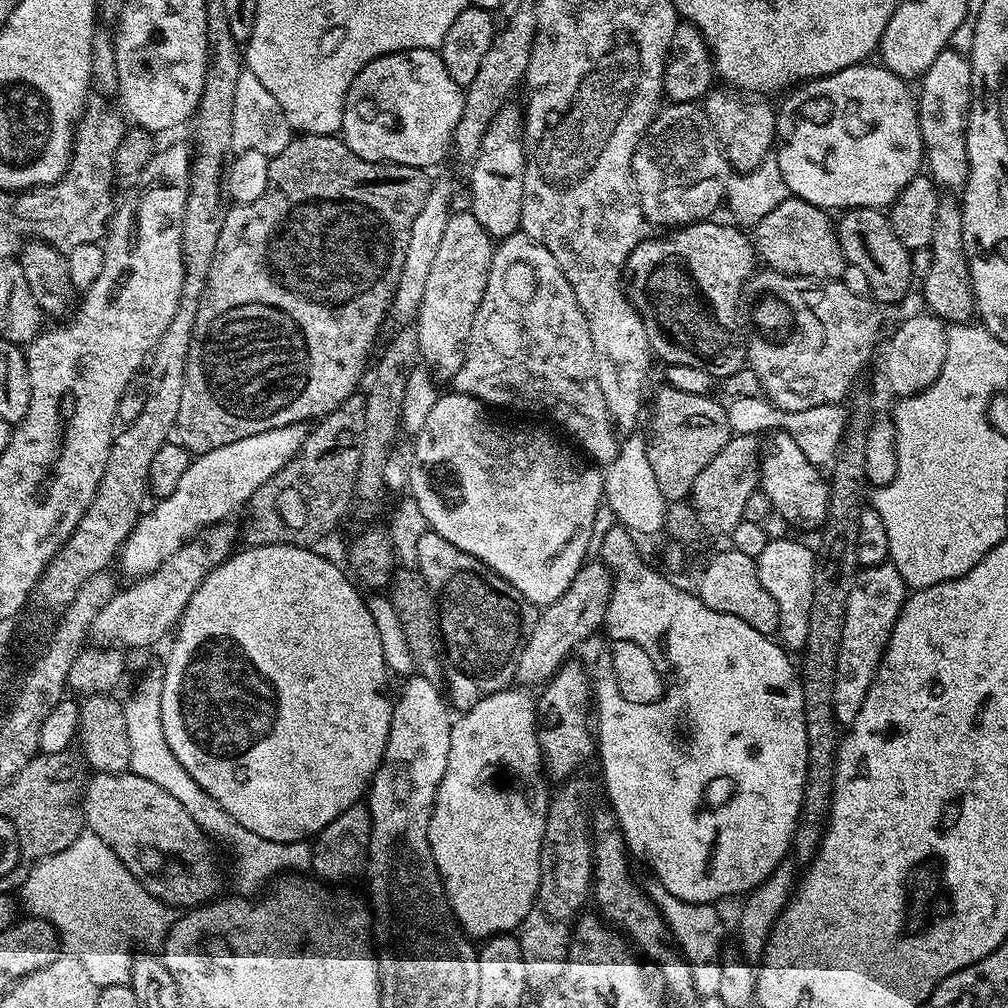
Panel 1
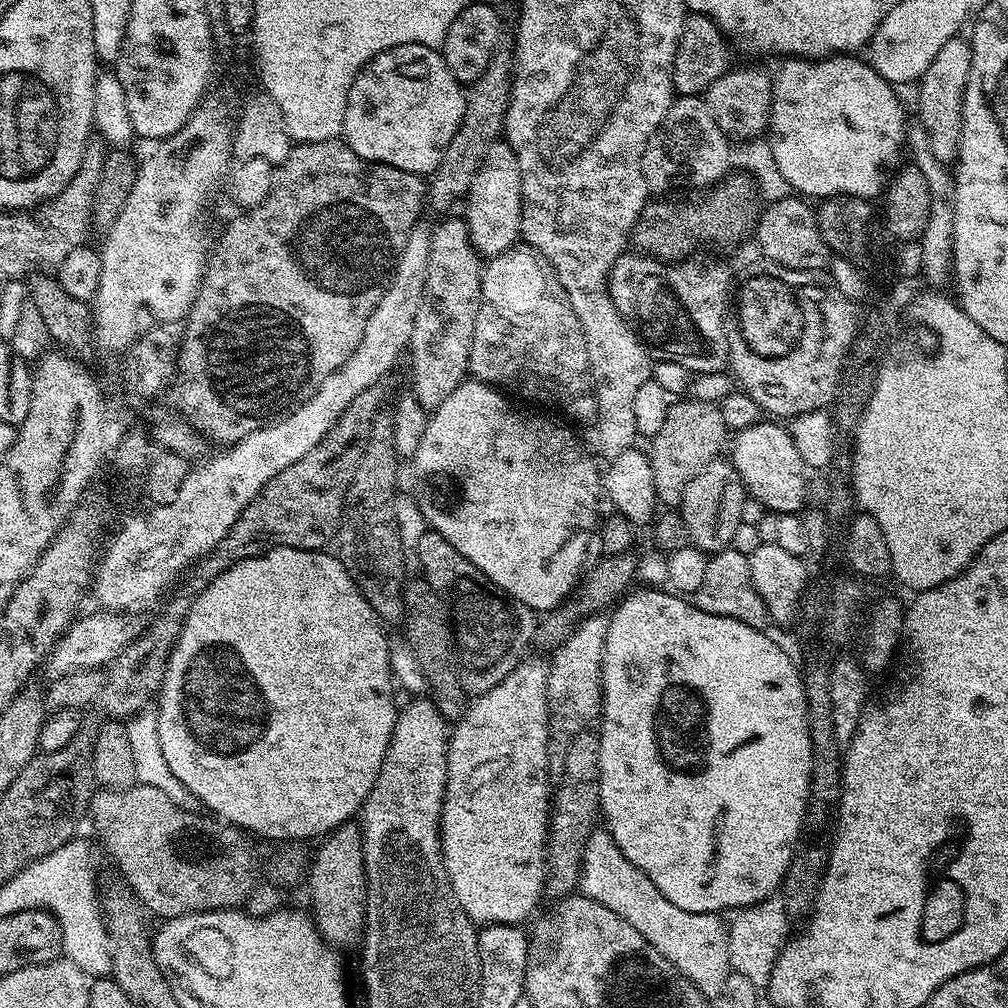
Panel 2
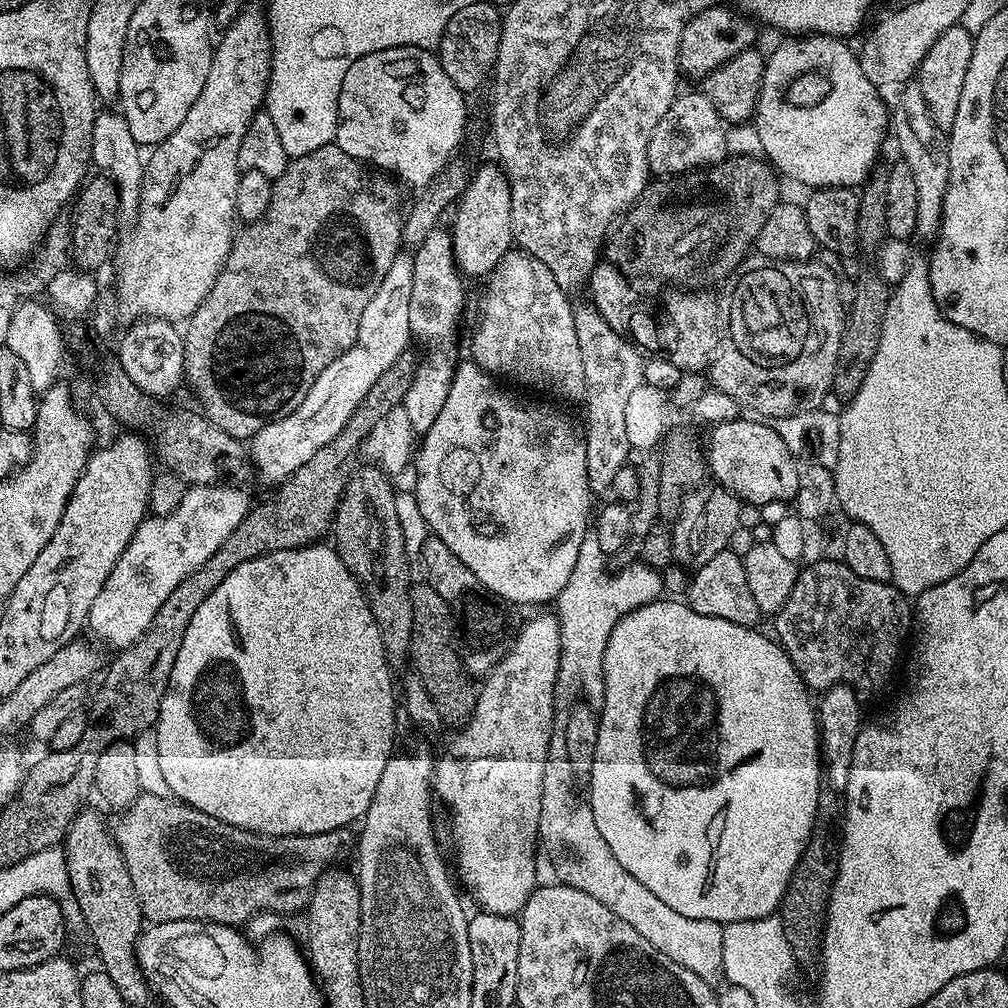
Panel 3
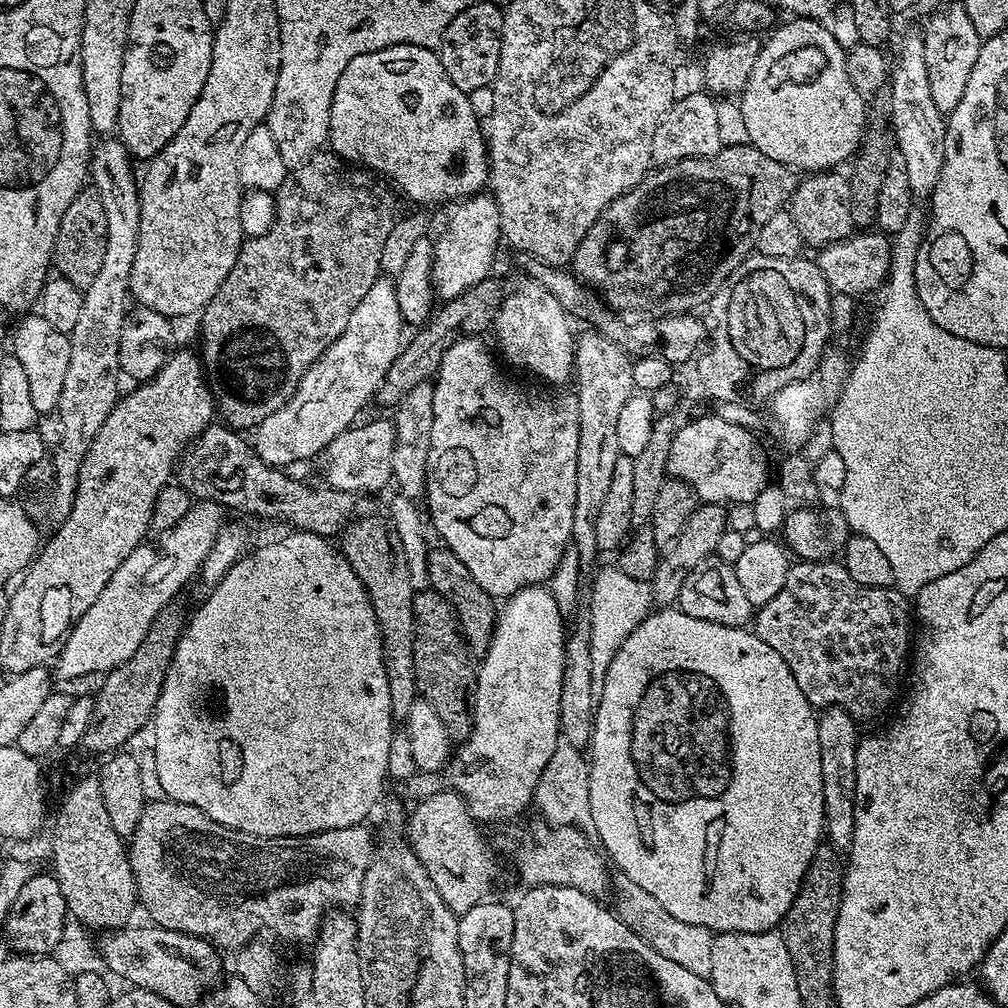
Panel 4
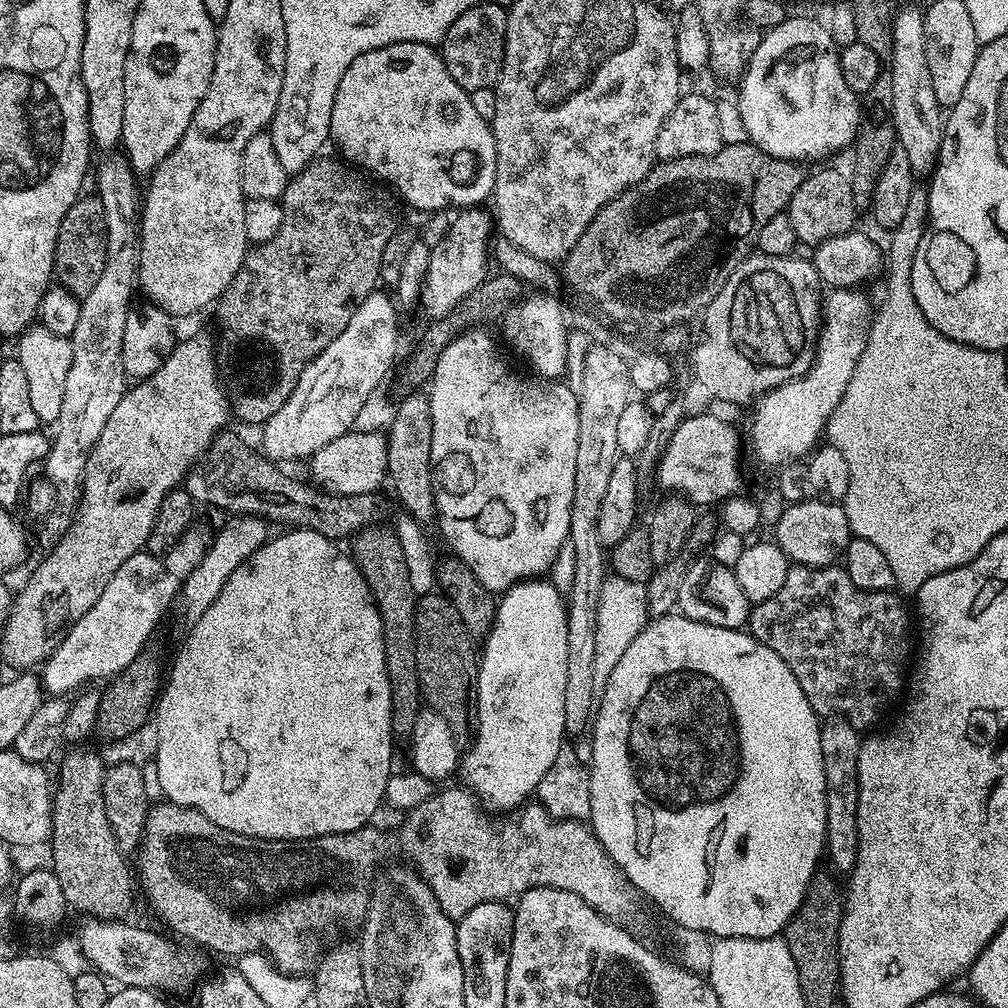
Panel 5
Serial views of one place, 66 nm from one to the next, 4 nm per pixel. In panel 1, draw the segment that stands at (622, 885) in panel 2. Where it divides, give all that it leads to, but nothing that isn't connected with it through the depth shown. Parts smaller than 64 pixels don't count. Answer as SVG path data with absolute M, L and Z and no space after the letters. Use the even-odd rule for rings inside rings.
M655 878L648 879L644 884L644 891L649 900L660 910L668 925L672 938L676 938L681 955L692 967L692 977L695 982L695 990L701 999L714 997L718 994L722 975L722 938L724 936L724 924L715 905L688 903L685 900L675 898L670 890Z

